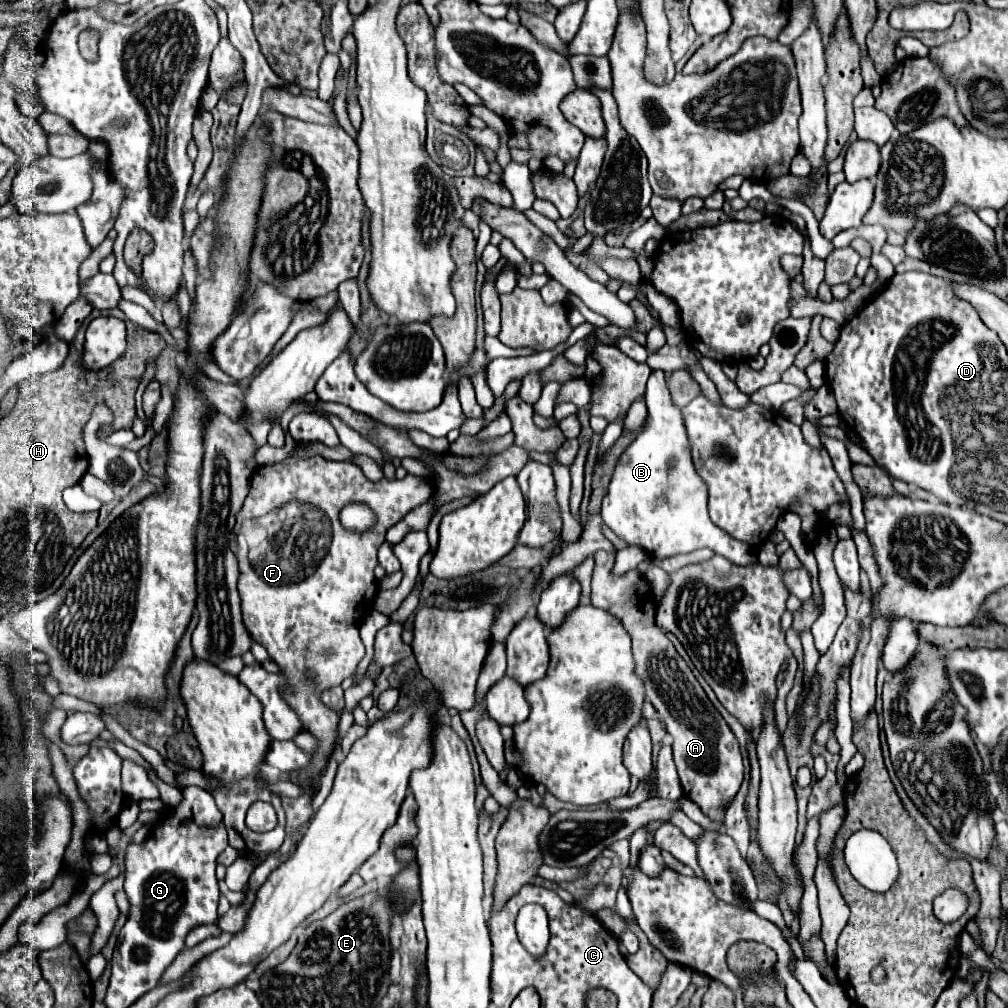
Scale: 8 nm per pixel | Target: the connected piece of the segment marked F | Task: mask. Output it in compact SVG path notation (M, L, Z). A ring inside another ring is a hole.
M312 455L308 459L284 459L274 465L264 465L252 475L250 493L244 501L244 507L236 515L236 525L232 529L232 551L240 565L238 591L242 599L244 625L254 641L266 647L270 659L286 677L286 685L280 687L280 693L304 723L304 731L320 741L318 751L312 753L312 767L304 767L304 771L292 773L288 777L302 789L300 797L282 799L288 835L296 833L304 823L308 823L314 813L310 805L318 785L312 781L306 783L302 777L318 777L322 773L324 761L328 761L330 753L338 745L340 715L328 709L320 695L326 691L326 687L338 687L346 677L352 677L364 657L364 645L358 635L358 627L378 595L378 583L374 577L374 569L378 565L378 547L384 543L386 531L396 525L408 511L426 503L430 495L432 487L428 487L428 479L424 477L408 475L404 479L380 479L372 483L352 461L328 461L320 459L320 455ZM352 501L370 505L370 509L378 515L378 521L370 531L348 533L342 527L338 513Z

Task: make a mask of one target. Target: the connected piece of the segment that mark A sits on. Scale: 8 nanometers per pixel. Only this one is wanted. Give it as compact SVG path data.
M598 551L594 555L596 567L592 577L592 605L620 619L632 639L636 673L644 679L646 697L652 701L660 717L664 717L664 727L674 737L674 763L678 767L684 795L692 799L710 819L722 819L720 807L734 799L744 779L740 745L684 659L656 625L656 603L650 595L648 579L636 569L624 573L622 577L612 577L610 571L614 557L616 553L606 551Z

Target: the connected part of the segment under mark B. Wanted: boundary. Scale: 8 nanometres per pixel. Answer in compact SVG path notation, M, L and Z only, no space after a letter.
M652 371L646 389L648 419L636 439L620 455L608 493L602 501L602 521L626 543L642 547L652 559L666 559L696 549L712 549L734 565L758 561L756 549L732 539L708 515L708 487L696 475L690 441L684 431L680 407L674 405L664 371Z

